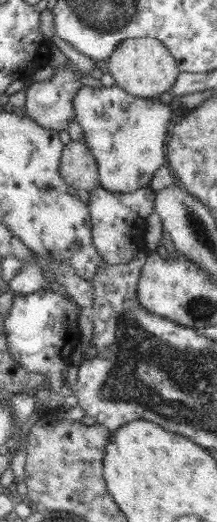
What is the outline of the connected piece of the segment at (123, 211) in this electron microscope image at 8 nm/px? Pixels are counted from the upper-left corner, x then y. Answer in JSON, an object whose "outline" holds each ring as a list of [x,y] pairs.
{"outline":[[[97,186],[88,192],[91,238],[101,260],[109,266],[127,264],[139,251],[147,251],[144,235],[147,232],[147,217],[154,212],[154,191],[150,187],[143,187],[131,193],[120,194]]]}

